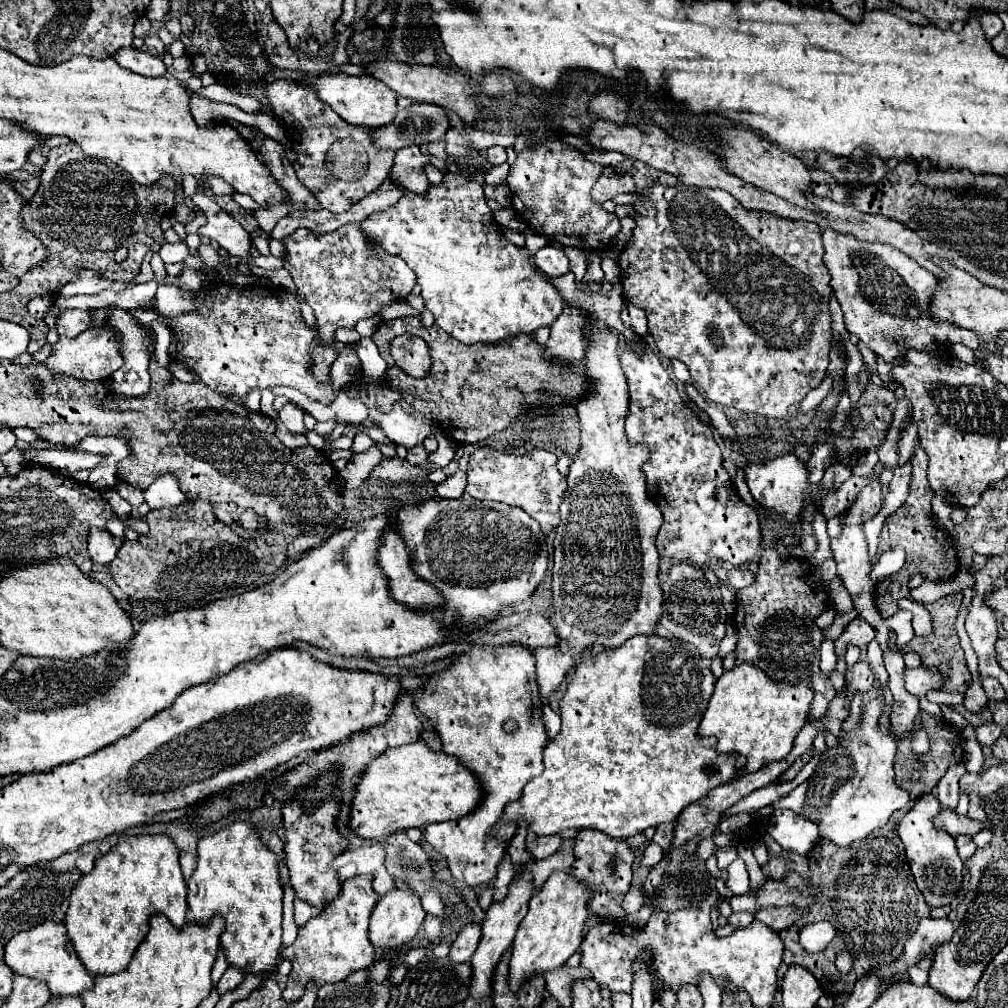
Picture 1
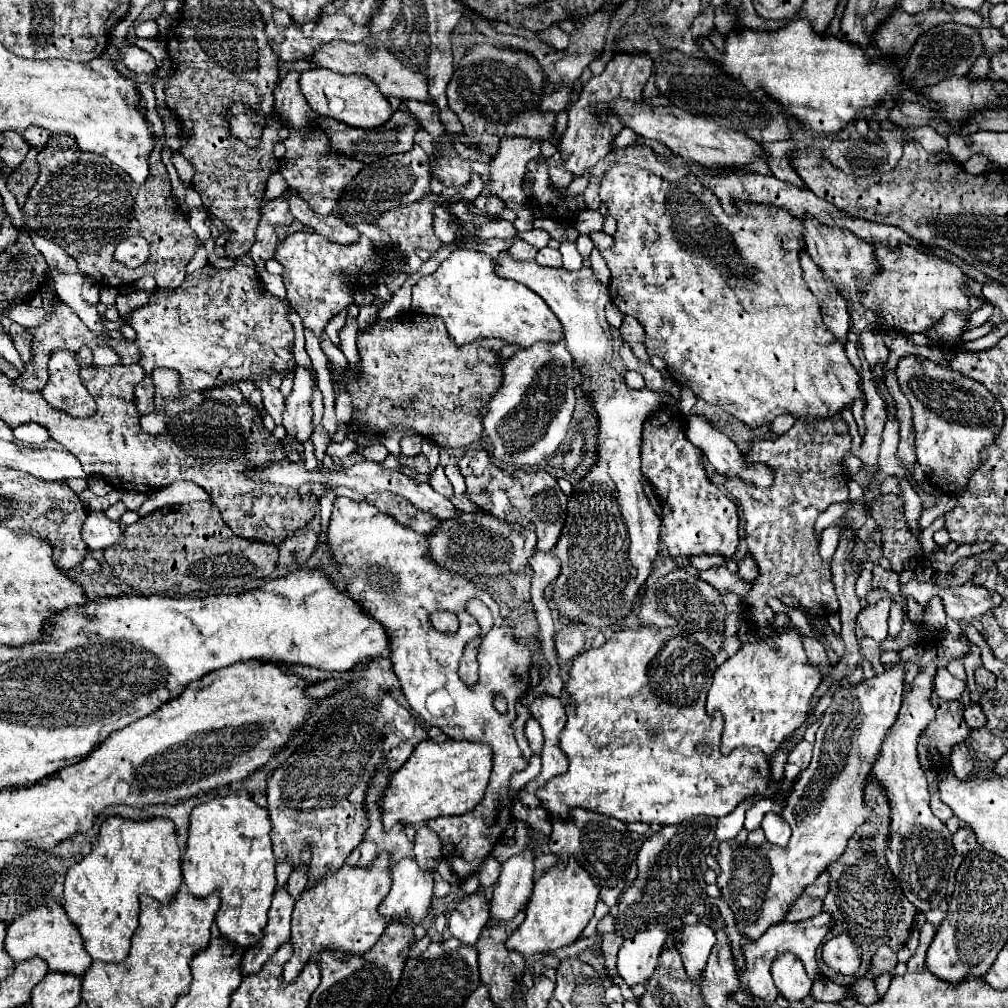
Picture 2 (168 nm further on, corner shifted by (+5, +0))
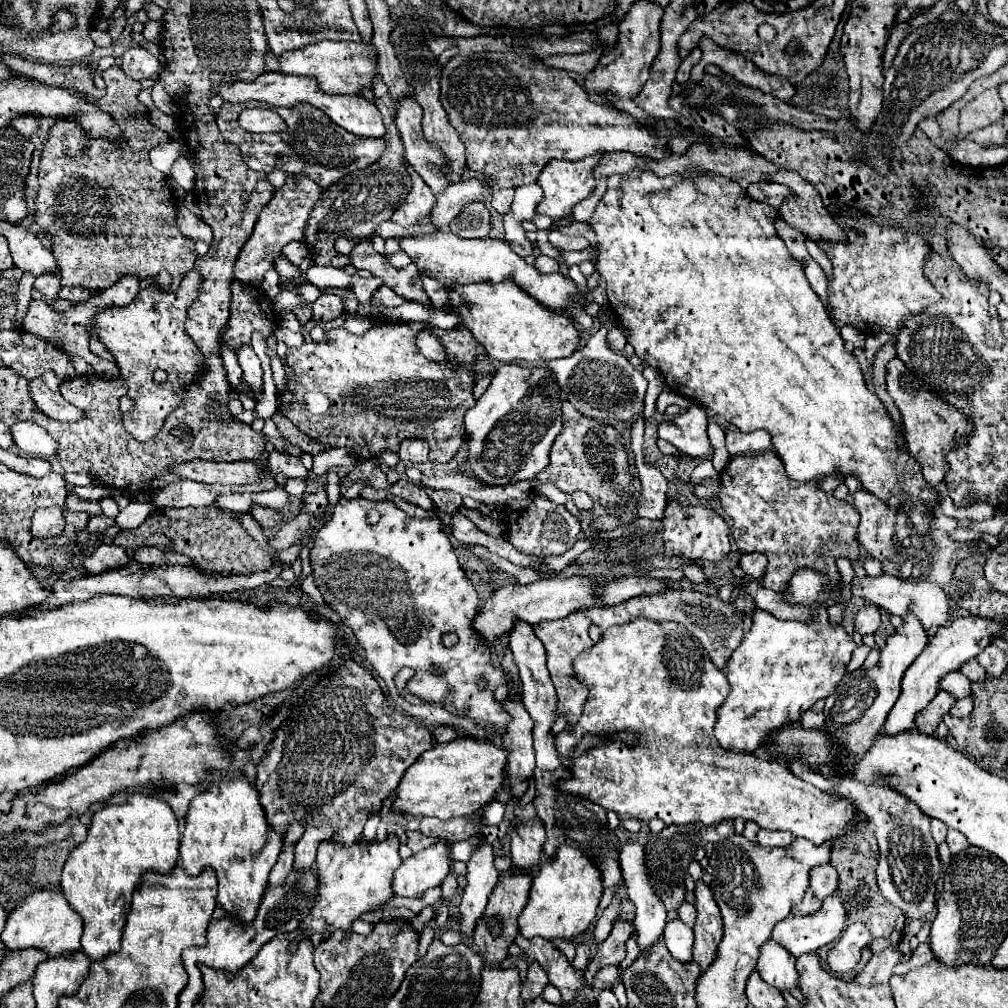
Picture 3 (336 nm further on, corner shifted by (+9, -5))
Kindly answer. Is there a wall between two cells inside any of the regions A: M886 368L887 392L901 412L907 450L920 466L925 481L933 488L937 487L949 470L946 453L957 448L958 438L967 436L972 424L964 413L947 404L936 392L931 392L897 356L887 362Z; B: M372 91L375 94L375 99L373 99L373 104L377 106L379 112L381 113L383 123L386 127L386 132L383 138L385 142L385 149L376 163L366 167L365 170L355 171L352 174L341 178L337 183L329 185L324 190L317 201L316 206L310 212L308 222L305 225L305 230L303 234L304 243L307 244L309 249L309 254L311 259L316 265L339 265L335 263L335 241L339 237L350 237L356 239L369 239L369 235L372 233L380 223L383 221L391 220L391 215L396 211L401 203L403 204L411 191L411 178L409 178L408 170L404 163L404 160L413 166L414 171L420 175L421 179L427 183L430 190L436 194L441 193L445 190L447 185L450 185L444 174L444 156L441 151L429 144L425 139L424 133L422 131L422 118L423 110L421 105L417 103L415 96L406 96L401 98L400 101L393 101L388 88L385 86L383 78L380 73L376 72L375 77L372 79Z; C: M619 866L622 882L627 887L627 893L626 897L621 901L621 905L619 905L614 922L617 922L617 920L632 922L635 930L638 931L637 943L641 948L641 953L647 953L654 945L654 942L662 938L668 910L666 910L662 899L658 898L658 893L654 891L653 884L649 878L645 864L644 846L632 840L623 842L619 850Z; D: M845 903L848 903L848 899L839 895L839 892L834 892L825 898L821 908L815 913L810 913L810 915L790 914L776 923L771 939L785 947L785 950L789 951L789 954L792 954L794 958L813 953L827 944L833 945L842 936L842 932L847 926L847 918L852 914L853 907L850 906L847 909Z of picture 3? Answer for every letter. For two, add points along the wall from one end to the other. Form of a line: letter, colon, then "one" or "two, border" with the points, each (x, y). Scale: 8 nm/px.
A: one
B: two, border (394, 101), (394, 125), (402, 142), (404, 159)
C: two, border (626, 896), (635, 908), (635, 913), (631, 918), (632, 921)
D: one

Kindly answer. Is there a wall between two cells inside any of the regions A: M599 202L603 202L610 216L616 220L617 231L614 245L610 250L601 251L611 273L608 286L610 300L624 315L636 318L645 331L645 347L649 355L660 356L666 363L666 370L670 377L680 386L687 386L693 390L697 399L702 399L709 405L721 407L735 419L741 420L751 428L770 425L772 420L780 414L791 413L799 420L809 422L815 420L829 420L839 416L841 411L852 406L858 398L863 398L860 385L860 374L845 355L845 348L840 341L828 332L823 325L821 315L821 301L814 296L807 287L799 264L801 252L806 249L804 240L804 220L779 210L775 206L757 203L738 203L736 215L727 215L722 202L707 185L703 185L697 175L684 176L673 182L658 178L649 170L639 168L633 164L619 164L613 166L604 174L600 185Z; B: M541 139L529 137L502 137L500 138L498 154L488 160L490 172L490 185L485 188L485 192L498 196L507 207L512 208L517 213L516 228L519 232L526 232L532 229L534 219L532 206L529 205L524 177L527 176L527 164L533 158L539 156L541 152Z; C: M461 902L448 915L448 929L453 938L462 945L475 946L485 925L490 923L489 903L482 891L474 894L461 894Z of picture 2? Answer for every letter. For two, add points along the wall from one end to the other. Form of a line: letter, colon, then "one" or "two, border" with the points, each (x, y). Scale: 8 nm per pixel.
A: one
B: one
C: one

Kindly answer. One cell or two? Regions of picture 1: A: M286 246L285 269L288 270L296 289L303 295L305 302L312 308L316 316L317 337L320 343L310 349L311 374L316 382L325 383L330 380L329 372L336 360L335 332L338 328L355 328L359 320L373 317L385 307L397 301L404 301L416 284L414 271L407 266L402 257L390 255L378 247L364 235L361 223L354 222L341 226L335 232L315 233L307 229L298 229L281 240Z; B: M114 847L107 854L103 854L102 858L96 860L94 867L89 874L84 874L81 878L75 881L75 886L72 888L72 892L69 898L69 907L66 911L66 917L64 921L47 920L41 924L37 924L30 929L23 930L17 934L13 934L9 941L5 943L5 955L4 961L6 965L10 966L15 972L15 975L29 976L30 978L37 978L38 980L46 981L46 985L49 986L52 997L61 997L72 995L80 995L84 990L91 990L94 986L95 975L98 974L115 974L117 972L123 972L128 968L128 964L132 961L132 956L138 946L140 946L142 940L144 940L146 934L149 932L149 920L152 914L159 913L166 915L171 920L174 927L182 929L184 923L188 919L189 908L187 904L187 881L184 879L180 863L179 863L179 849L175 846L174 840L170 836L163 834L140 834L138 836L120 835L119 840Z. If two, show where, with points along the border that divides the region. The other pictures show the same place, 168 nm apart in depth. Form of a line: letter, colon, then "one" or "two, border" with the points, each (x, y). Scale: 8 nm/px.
A: one
B: two, border (64, 921), (66, 933), (73, 944), (74, 951), (83, 965), (94, 975)

